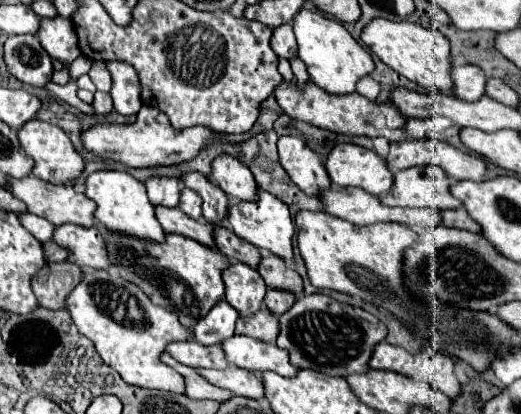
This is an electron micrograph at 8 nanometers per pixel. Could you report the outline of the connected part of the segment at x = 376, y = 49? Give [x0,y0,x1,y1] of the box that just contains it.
[360,17,452,93]

